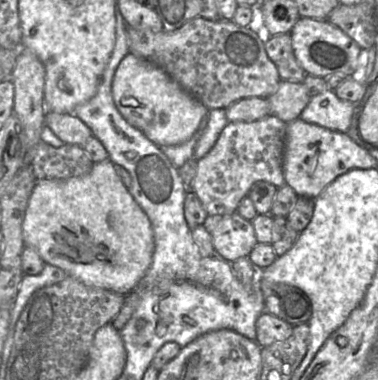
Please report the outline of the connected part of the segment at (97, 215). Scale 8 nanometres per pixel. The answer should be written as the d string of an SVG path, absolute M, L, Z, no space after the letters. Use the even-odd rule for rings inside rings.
M107 159L100 163L93 164L92 169L88 173L79 177L42 180L37 182L26 208L22 234L25 246L33 248L40 255L45 264L53 265L64 270L69 277L73 277L85 285L127 295L136 288L151 265L155 247L154 232L147 215L130 195L129 190L123 185L114 166L115 164L113 164L110 159Z

